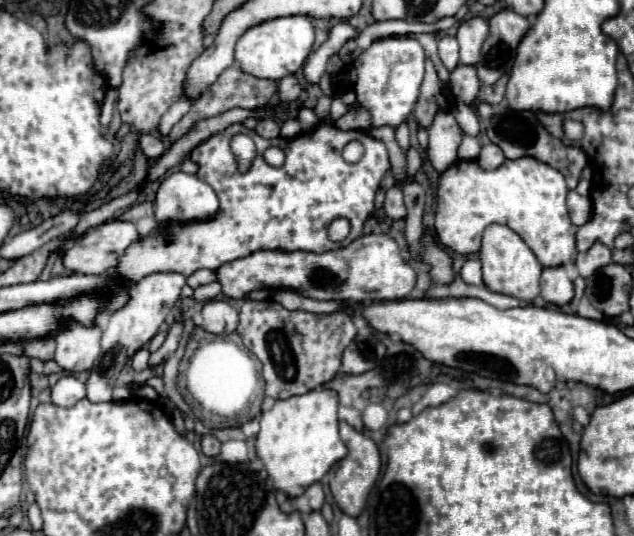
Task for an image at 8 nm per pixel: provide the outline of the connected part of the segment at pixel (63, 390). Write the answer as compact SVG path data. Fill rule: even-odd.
M64 376L52 386L50 400L56 406L74 406L84 396L86 396L84 384L76 376Z

